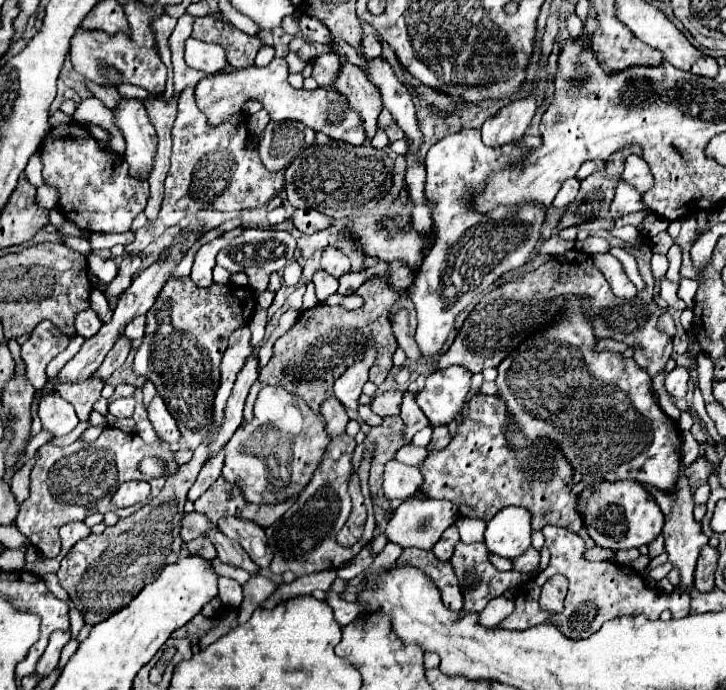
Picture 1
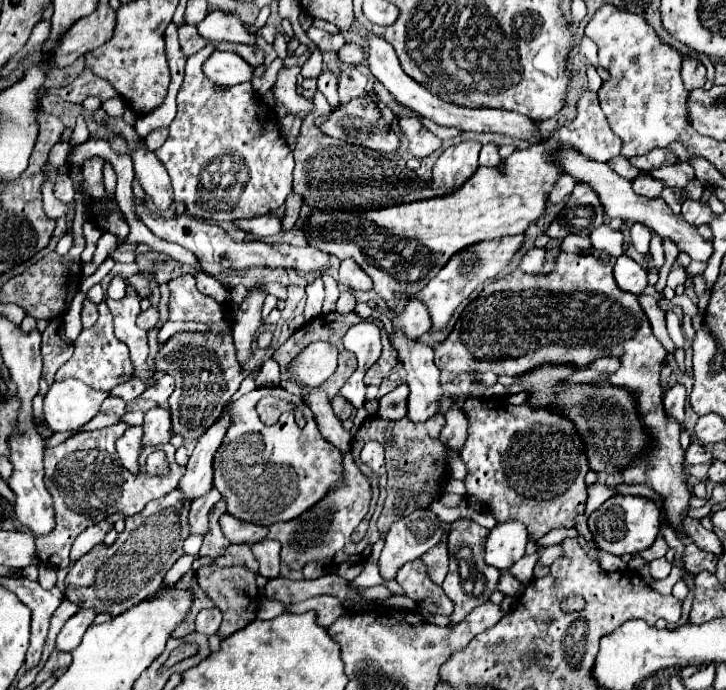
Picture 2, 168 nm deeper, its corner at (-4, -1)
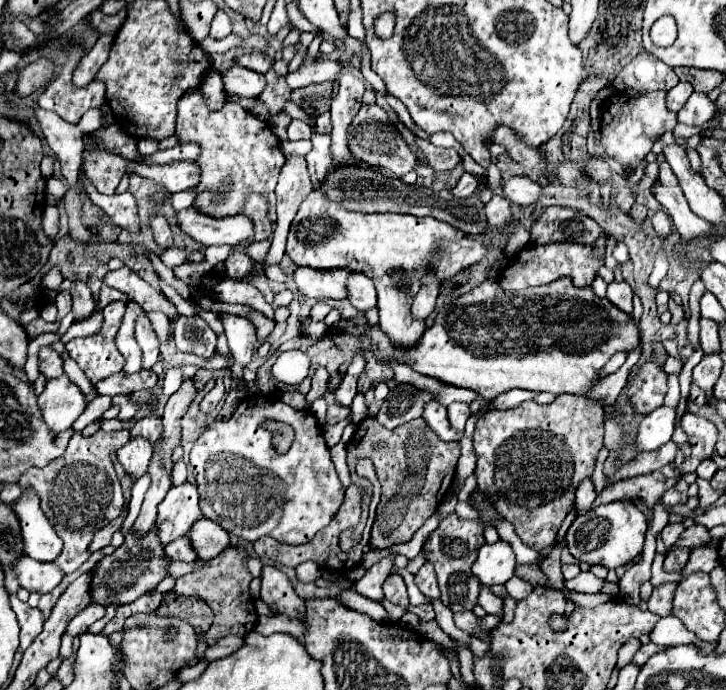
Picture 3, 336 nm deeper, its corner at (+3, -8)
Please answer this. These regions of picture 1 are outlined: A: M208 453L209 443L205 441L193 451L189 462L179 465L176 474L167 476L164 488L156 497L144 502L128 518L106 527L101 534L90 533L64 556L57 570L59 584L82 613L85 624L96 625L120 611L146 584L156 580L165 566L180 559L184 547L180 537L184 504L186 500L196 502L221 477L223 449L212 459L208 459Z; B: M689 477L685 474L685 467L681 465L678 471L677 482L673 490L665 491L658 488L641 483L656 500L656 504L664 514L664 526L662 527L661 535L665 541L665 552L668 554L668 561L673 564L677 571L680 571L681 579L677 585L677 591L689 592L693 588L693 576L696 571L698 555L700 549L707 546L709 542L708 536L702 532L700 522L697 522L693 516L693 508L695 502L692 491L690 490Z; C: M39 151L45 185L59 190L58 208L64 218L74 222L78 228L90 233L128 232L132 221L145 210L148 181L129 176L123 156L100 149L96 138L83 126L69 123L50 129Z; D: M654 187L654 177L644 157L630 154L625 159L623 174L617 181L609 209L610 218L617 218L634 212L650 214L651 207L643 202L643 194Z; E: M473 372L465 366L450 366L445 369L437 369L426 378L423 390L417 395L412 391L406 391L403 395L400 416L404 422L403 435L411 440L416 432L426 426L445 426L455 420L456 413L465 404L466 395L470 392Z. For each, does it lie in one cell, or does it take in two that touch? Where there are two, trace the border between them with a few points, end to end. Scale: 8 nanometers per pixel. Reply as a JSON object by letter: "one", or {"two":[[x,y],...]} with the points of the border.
{"A":{"two":[[207,458],[187,492],[187,499]]},"B":"one","C":"one","D":{"two":[[621,179],[626,180],[642,194]]},"E":{"two":[[416,395],[415,401],[431,425]]}}

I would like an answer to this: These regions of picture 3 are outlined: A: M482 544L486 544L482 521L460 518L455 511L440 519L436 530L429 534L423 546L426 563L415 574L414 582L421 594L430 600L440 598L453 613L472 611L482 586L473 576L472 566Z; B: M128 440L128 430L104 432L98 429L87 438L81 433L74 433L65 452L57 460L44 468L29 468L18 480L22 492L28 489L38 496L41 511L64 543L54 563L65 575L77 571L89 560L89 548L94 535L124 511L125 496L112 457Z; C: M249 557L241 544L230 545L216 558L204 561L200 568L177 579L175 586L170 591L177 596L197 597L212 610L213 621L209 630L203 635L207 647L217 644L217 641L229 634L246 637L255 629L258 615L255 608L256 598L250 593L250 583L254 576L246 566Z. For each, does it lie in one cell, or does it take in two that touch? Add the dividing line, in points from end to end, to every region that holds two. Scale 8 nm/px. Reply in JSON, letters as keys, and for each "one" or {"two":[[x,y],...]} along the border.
{"A":{"two":[[426,562],[428,561],[433,567],[440,597]]},"B":"one","C":"one"}

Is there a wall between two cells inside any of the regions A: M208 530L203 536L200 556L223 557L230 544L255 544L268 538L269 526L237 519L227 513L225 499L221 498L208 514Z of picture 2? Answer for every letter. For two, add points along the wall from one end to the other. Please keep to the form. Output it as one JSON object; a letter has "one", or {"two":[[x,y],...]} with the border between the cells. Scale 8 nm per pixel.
{"A":{"two":[[227,513],[218,522],[223,534],[230,543]]}}

